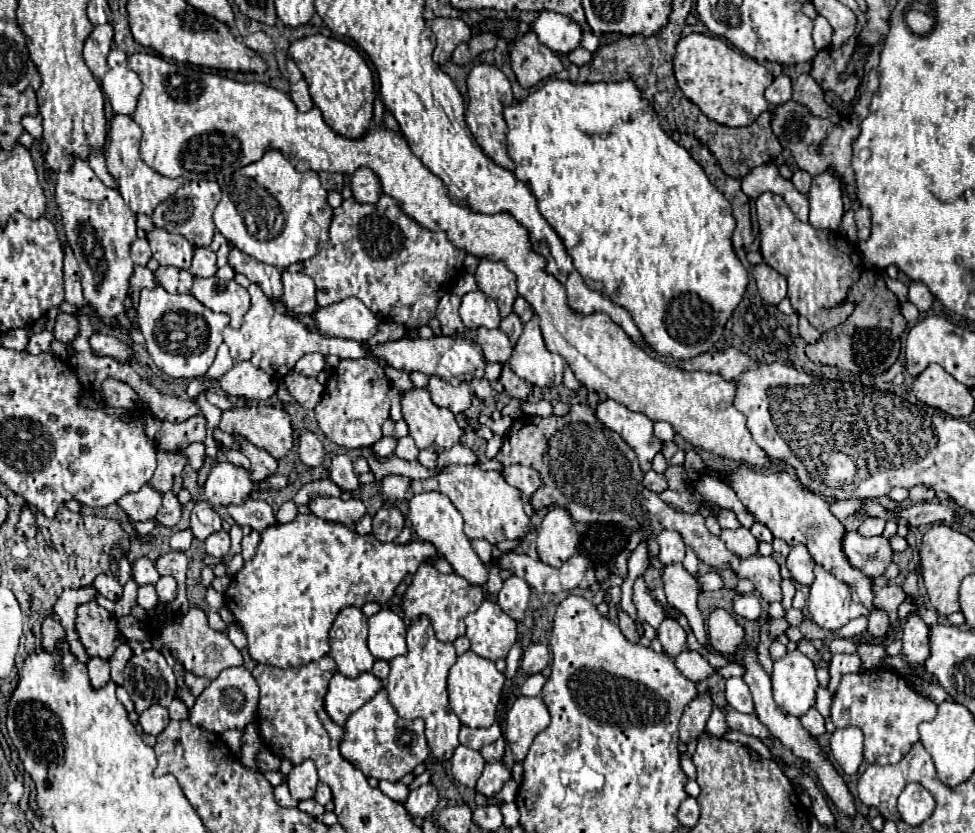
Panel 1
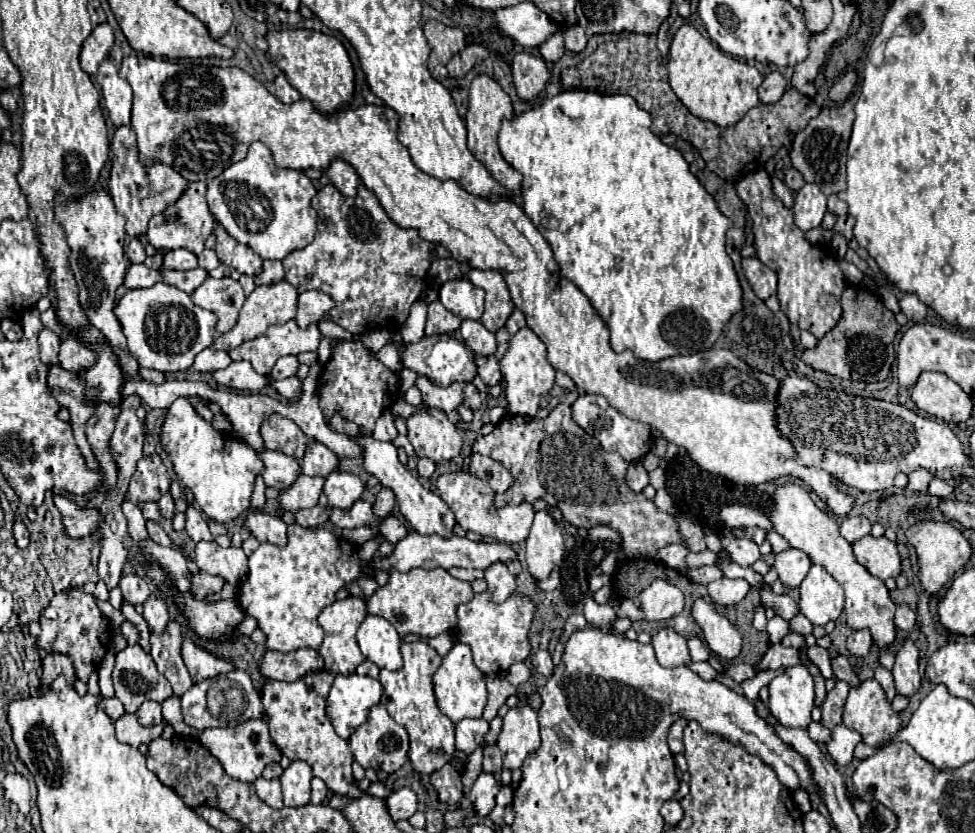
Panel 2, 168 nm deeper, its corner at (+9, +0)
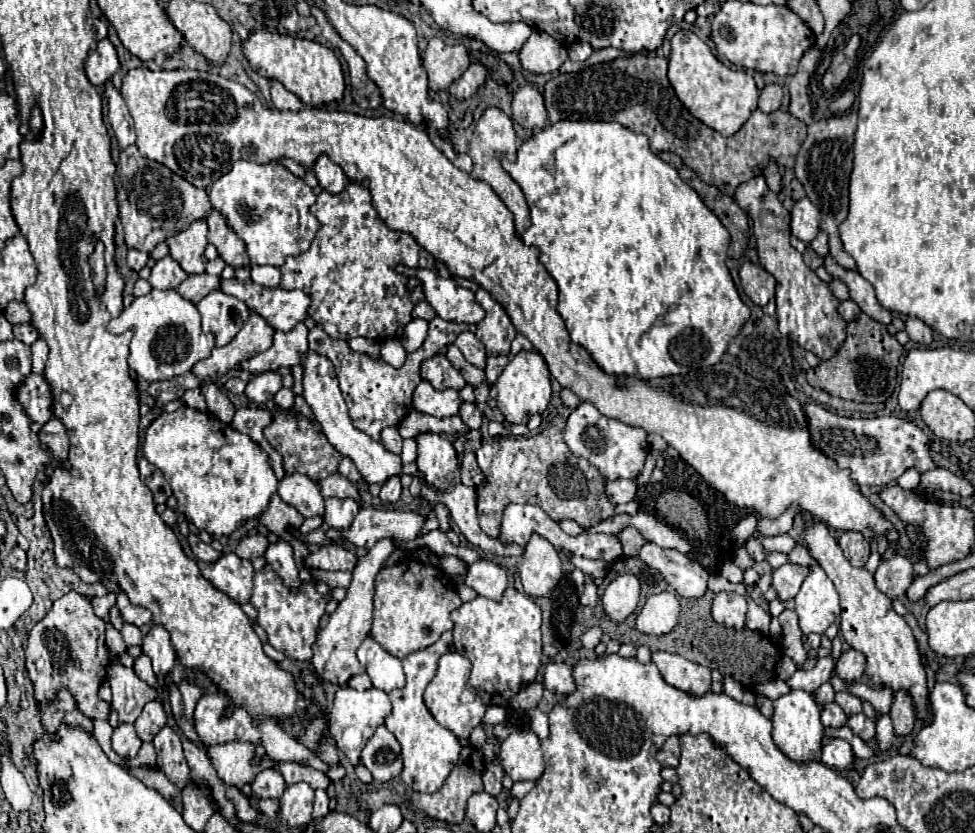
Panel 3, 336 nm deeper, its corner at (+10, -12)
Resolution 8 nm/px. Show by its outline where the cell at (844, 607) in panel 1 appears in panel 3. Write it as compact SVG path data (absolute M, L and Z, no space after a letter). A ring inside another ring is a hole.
M820 566L812 568L804 578L802 588L794 598L794 610L804 634L824 634L824 630L840 616L838 592Z

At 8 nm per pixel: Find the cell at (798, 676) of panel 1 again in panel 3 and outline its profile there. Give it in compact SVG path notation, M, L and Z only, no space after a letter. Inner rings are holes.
M792 690L786 696L774 700L774 716L772 716L772 738L776 746L794 762L814 762L822 750L824 740L824 724L820 720L820 710L810 694L804 690Z

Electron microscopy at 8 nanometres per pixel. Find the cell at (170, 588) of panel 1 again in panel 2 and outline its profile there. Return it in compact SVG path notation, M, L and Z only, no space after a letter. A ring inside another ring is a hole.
M153 592L147 598L147 604L143 604L143 618L147 620L147 624L153 632L165 630L165 626L169 622L169 610L167 610L167 604L159 592Z

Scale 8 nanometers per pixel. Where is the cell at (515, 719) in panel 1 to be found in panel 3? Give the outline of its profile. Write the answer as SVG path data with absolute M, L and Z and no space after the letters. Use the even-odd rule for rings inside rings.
M516 728L500 744L500 760L502 768L514 782L538 780L538 776L544 772L540 740L530 728Z

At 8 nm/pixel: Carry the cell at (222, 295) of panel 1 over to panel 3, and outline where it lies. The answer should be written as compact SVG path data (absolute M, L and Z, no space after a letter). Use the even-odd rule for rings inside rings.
M220 290L202 298L198 310L202 314L202 332L214 334L216 346L226 346L250 316L250 310L242 300Z

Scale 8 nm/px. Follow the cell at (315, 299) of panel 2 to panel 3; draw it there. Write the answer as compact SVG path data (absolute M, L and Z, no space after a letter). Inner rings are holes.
M222 280L220 290L246 302L250 312L262 316L266 324L270 324L274 330L284 332L292 330L298 322L302 322L310 306L310 296L306 296L302 290L264 288L260 284L254 284L252 280Z

